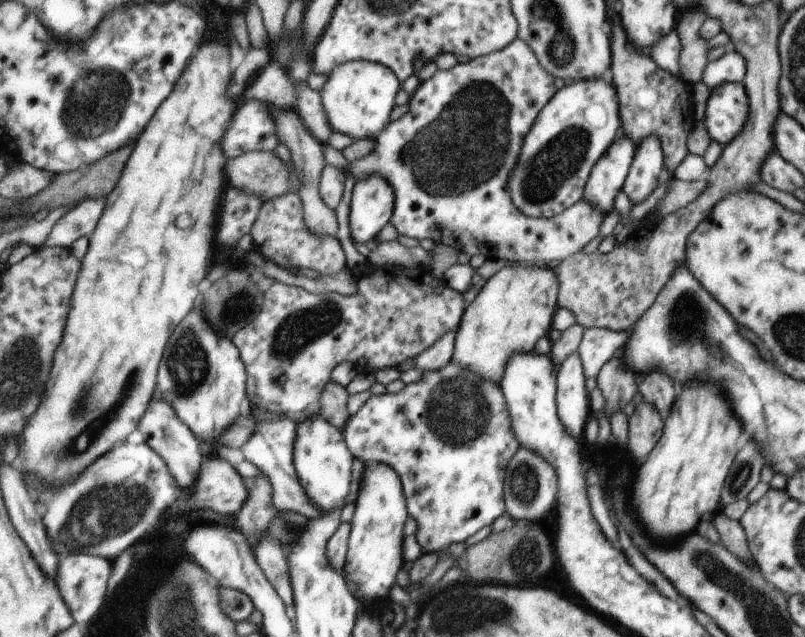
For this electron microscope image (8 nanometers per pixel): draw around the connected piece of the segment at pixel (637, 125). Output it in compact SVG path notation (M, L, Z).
M611 18L611 36L613 36L613 86L617 88L620 97L620 119L623 137L632 140L634 145L639 144L647 135L658 136L662 152L662 163L670 174L680 164L681 159L688 153L685 140L693 123L685 107L688 95L688 86L680 78L659 68L649 54L639 47L627 42L623 28Z

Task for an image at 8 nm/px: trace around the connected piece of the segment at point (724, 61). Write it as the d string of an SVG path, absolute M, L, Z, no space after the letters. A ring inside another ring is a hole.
M725 48L725 52L717 60L707 61L702 72L701 83L710 89L728 82L742 82L745 64L744 57L739 56L733 48Z

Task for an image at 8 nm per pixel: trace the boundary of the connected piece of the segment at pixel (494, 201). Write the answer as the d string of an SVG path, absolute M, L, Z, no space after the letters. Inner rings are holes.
M520 38L513 40L507 47L503 47L500 51L489 55L480 56L471 59L467 63L458 63L448 70L437 69L431 78L420 81L415 91L410 95L407 104L407 112L396 118L393 122L389 122L387 126L375 136L375 149L371 154L350 163L349 170L353 174L355 181L361 177L364 179L367 175L382 176L390 185L393 192L396 193L396 208L393 211L392 225L399 235L409 236L420 241L422 238L433 240L435 244L445 244L451 246L458 252L464 252L470 257L475 254L483 254L485 260L493 260L503 258L507 262L514 263L547 263L551 260L567 259L568 256L582 250L583 246L597 236L599 232L599 224L603 220L603 211L589 204L584 198L577 200L567 210L549 218L530 217L525 215L512 203L512 197L509 194L508 180L512 178L512 170L516 165L516 160L524 142L524 136L528 134L535 122L540 110L547 106L548 100L552 98L555 92L553 86L552 73L549 73L537 60L537 56L529 48L529 44Z

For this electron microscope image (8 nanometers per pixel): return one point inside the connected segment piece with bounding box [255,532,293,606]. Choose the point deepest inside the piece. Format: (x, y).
(271, 557)

